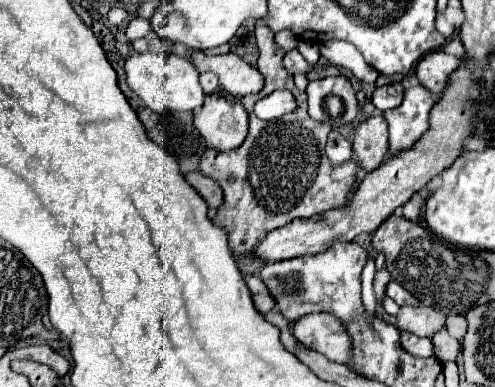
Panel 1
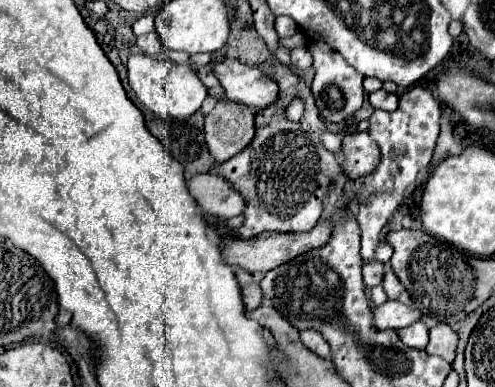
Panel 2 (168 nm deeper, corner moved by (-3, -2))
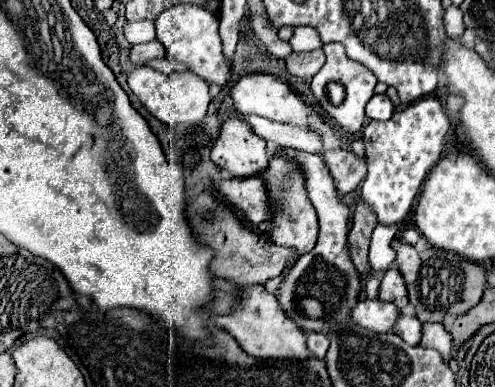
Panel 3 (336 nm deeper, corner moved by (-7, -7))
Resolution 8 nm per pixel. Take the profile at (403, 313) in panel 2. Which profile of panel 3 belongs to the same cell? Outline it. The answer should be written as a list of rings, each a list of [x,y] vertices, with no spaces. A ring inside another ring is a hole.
[[[364,299],[350,309],[352,323],[374,333],[392,331],[392,323],[396,323],[396,317],[398,309],[394,307],[394,303],[384,303],[380,299]]]

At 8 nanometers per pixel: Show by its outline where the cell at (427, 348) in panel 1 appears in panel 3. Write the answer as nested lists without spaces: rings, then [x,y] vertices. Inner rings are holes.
[[[400,315],[392,327],[396,335],[400,335],[408,345],[418,345],[420,335],[422,335],[422,323],[416,317],[410,315]]]

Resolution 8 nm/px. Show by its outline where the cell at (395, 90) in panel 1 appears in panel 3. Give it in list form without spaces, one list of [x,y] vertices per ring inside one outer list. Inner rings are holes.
[[[374,95],[366,105],[366,117],[376,119],[376,121],[390,119],[392,117],[392,103],[390,103],[388,95]]]

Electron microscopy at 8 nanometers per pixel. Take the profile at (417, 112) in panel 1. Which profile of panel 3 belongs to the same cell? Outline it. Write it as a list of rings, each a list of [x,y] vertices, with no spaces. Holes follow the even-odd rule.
[[[420,99],[402,111],[396,111],[388,121],[370,121],[364,129],[368,175],[362,183],[362,199],[376,211],[378,221],[398,223],[410,211],[414,197],[420,191],[428,171],[438,163],[444,135],[450,129],[438,99]]]

